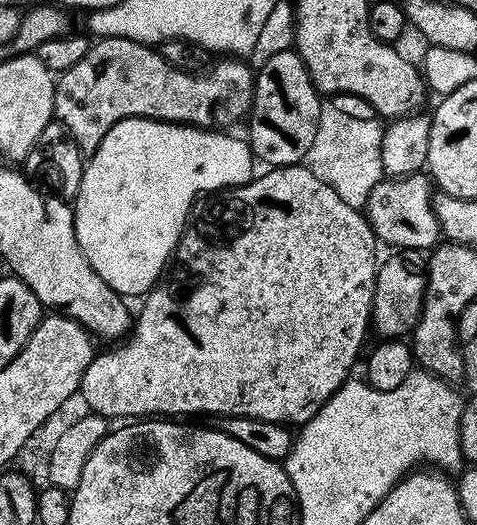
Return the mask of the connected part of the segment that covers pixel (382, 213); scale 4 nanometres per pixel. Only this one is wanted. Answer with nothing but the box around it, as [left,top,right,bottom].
[366,172,441,251]

